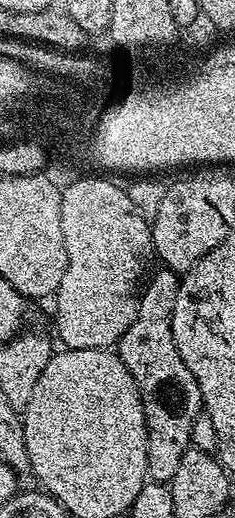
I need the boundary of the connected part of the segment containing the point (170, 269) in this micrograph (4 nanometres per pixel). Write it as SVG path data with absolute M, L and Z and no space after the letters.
M172 261L161 262L155 265L150 276L145 276L134 312L120 333L116 350L124 365L132 369L136 385L140 385L148 421L146 470L153 478L169 480L172 469L176 469L176 461L180 461L180 457L190 450L192 429L203 418L206 398L201 385L188 369L172 333L176 293L180 293L183 270Z

